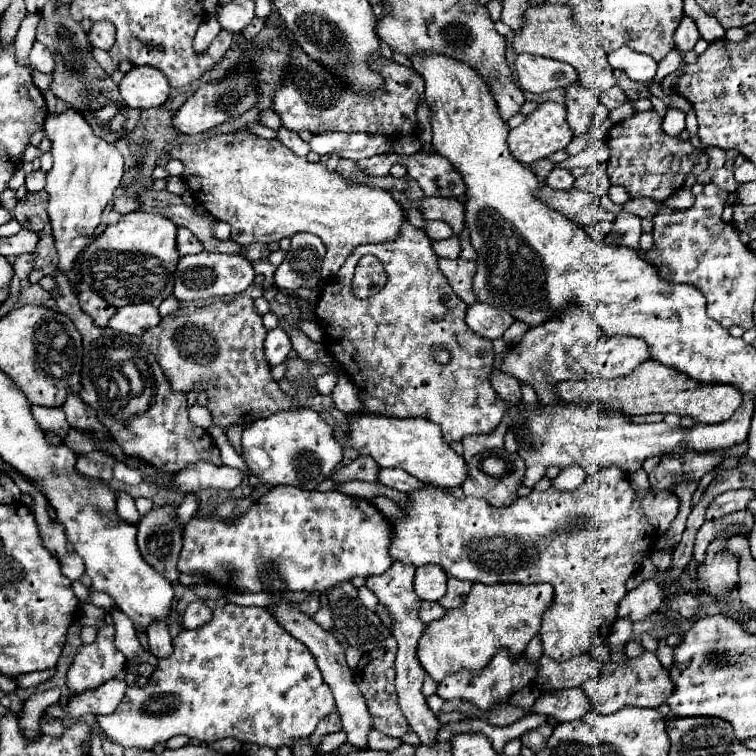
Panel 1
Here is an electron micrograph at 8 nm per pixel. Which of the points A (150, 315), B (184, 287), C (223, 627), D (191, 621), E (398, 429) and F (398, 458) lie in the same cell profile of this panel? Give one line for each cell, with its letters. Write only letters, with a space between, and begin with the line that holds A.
A
B
C
D
E F

